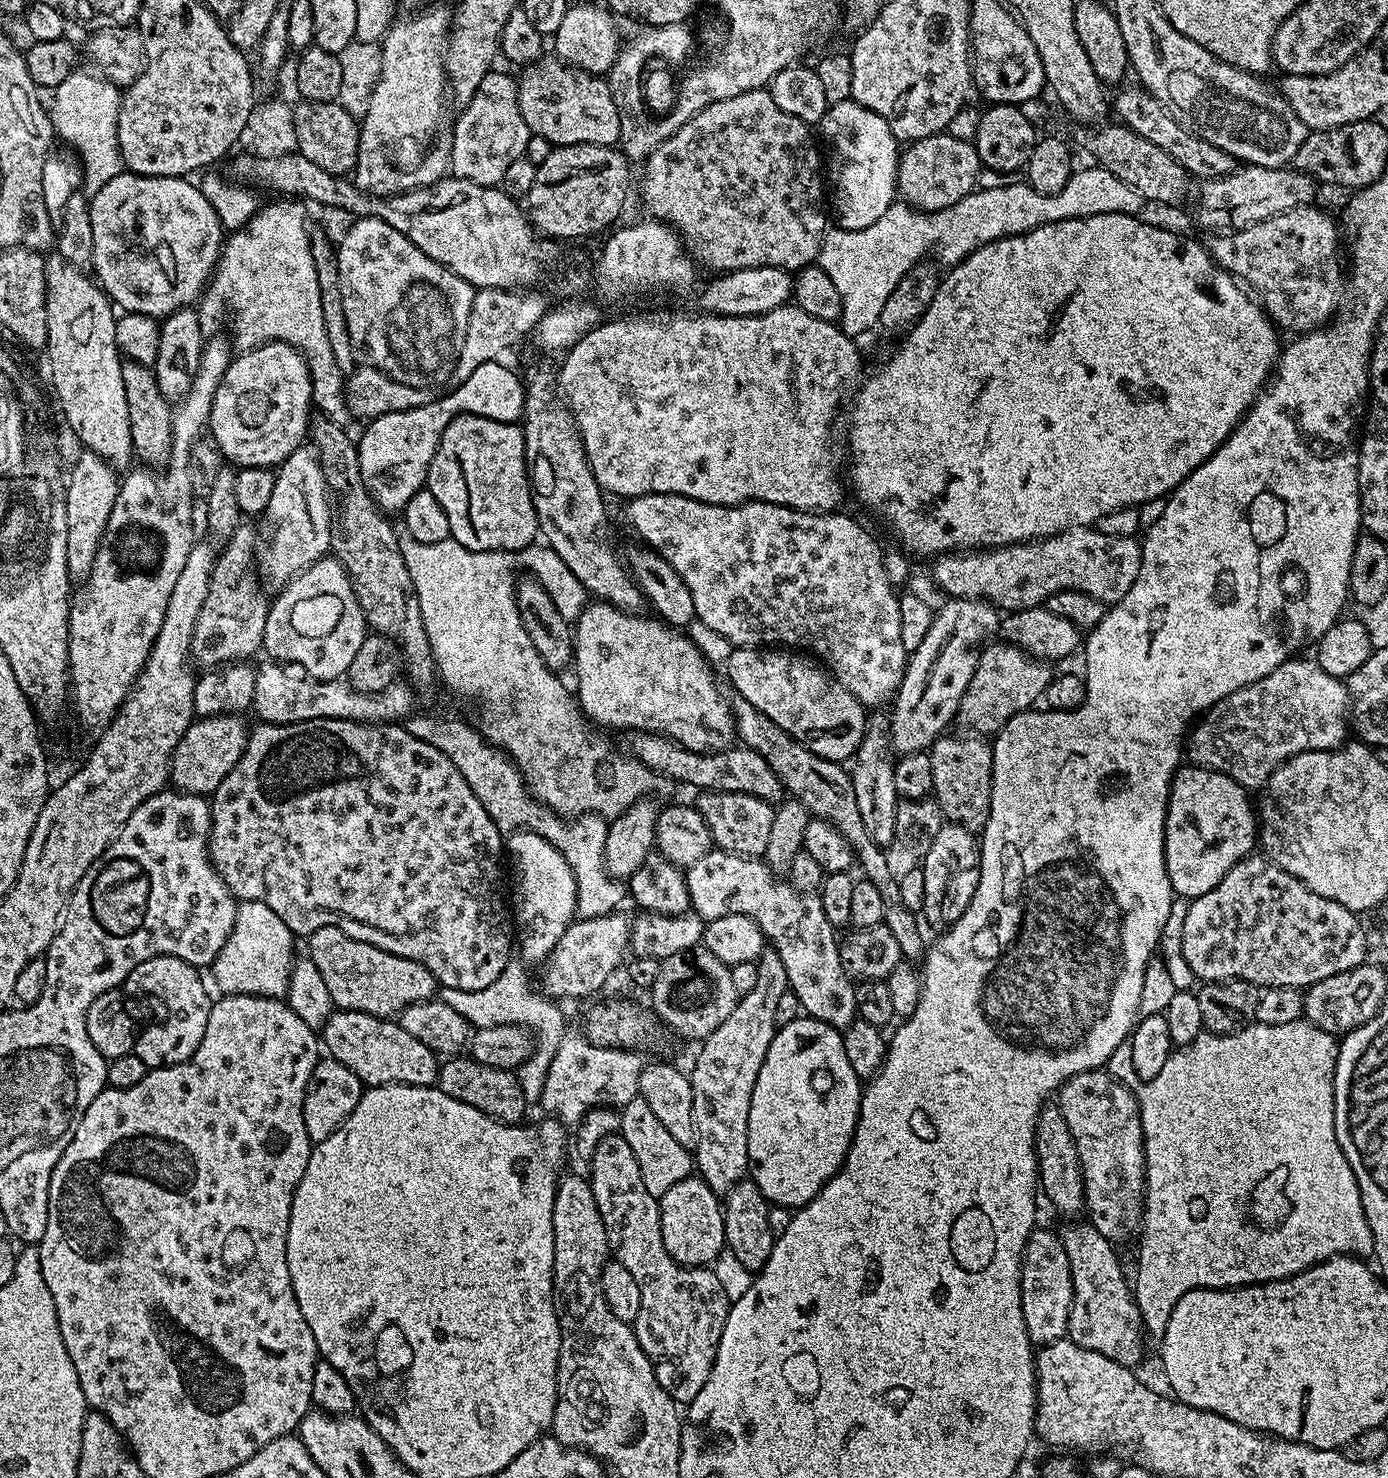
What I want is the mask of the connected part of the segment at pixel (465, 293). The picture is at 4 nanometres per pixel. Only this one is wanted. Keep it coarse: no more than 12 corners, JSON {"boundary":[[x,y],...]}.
{"boundary":[[381,220],[335,249],[357,357],[453,379],[477,289]]}

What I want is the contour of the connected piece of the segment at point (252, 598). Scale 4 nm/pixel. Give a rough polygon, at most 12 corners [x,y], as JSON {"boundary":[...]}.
{"boundary":[[242,522],[215,557],[194,622],[201,669],[264,647],[269,597]]}

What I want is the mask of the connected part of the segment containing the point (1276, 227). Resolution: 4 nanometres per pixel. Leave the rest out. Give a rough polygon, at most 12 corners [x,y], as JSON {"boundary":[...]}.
{"boundary":[[1295,208],[1213,235],[1277,329],[1340,304],[1336,224]]}

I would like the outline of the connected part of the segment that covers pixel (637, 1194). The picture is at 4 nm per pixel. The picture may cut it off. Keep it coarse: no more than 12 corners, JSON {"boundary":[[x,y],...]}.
{"boundary":[[624,1136],[587,1182],[615,1263],[642,1294],[634,1325],[658,1382],[693,1400],[730,1296],[662,1242],[660,1201]]}

